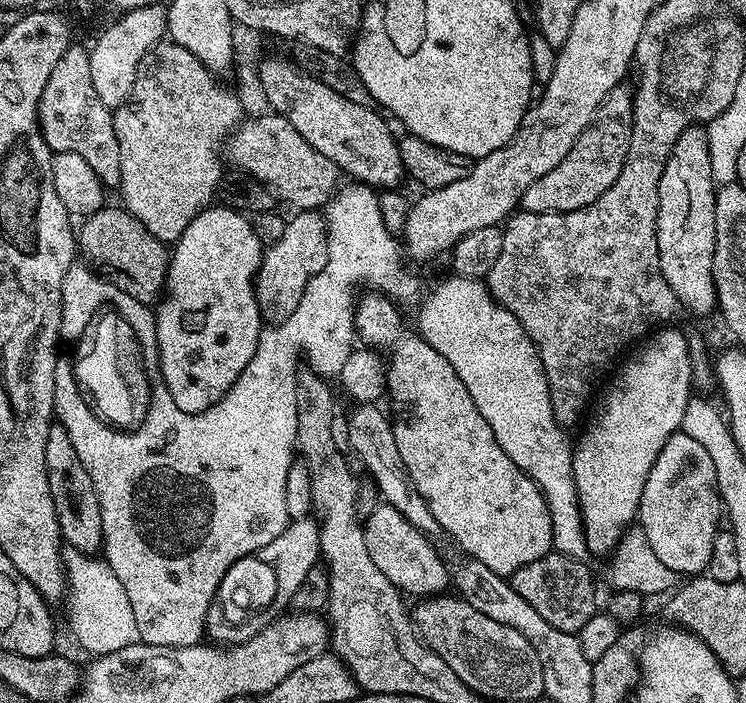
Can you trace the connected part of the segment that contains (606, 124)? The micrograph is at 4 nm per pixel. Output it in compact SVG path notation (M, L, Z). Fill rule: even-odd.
M618 86L606 97L598 106L596 117L582 130L578 142L570 146L570 154L550 170L550 174L542 174L538 182L533 182L530 190L522 194L520 199L520 208L525 212L573 212L579 208L585 208L595 202L599 196L606 194L610 190L612 183L618 178L622 166L628 157L630 150L630 138L632 137L632 97L633 93L624 89L624 86Z

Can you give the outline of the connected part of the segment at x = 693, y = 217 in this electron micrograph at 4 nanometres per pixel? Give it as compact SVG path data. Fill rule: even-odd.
M703 127L687 128L674 142L666 170L658 182L658 262L677 301L704 316L717 307L716 280L712 276L716 249L717 183L710 170L708 134Z

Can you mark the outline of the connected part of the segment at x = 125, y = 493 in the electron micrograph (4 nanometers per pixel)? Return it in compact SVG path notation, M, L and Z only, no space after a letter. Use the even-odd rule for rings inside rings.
M360 184L353 185L354 188L341 187L336 195L328 201L323 209L324 221L328 224L328 234L332 241L328 245L328 261L326 266L316 276L312 276L302 294L302 302L290 318L268 326L260 333L260 341L256 347L256 356L246 366L238 378L238 382L214 405L207 408L205 412L187 412L178 410L174 398L170 398L170 390L163 382L152 384L152 405L148 408L146 418L140 427L131 430L121 430L111 424L105 423L98 415L95 407L90 403L85 389L74 378L74 373L65 366L61 360L56 361L56 410L55 417L59 423L64 425L70 434L70 442L74 442L74 450L78 450L78 458L82 466L86 466L86 474L90 474L90 482L94 482L94 490L98 494L98 506L102 506L102 530L104 531L104 542L102 545L102 556L112 568L122 586L126 589L127 597L134 608L134 617L138 622L138 634L141 641L154 646L190 646L199 644L205 639L204 623L208 620L208 611L213 611L214 601L217 599L220 585L224 582L224 577L228 575L230 569L237 567L243 556L251 557L259 548L265 548L290 522L288 511L286 510L286 478L290 474L294 457L297 455L297 434L298 434L298 394L296 393L296 382L300 364L300 355L305 352L311 367L317 376L325 378L339 377L340 372L346 365L346 360L350 358L357 343L356 335L356 306L358 303L358 291L355 284L368 283L367 287L372 290L379 290L385 296L397 301L412 300L420 292L420 280L404 265L406 261L405 253L402 251L402 244L397 237L386 230L386 224L382 222L382 212L378 210L378 195L373 189Z

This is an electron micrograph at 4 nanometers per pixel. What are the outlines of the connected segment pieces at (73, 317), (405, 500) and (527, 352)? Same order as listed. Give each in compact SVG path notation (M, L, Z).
M74 262L70 266L62 286L62 302L64 309L60 335L68 342L80 339L80 335L87 330L98 313L109 306L118 310L120 316L126 318L126 322L130 322L130 326L136 331L136 336L152 336L152 325L156 323L153 309L149 305L130 298L130 294L120 289L119 284L93 272L84 262Z
M357 403L353 407L353 412L348 416L351 440L354 445L353 453L356 456L360 455L360 460L364 463L366 471L370 472L369 476L377 487L379 495L383 498L385 503L388 503L400 513L417 529L426 532L429 531L429 526L432 526L433 514L430 513L430 508L426 505L425 499L418 491L418 486L414 483L414 478L410 475L410 470L406 467L406 462L402 462L402 453L398 451L398 442L394 442L394 430L392 429L392 422L387 411L384 412L375 403Z
M449 275L449 280L444 280L420 304L419 335L424 341L462 378L462 386L470 390L470 398L478 406L478 410L488 420L490 430L494 430L494 438L498 444L510 454L510 458L540 487L544 496L550 516L552 518L552 547L557 552L565 552L568 556L583 557L586 552L586 537L584 523L580 517L580 502L574 484L574 470L572 469L573 441L568 441L565 429L556 420L554 406L548 389L548 379L544 373L544 364L536 349L536 343L530 334L492 297L484 280L471 280L465 276Z

